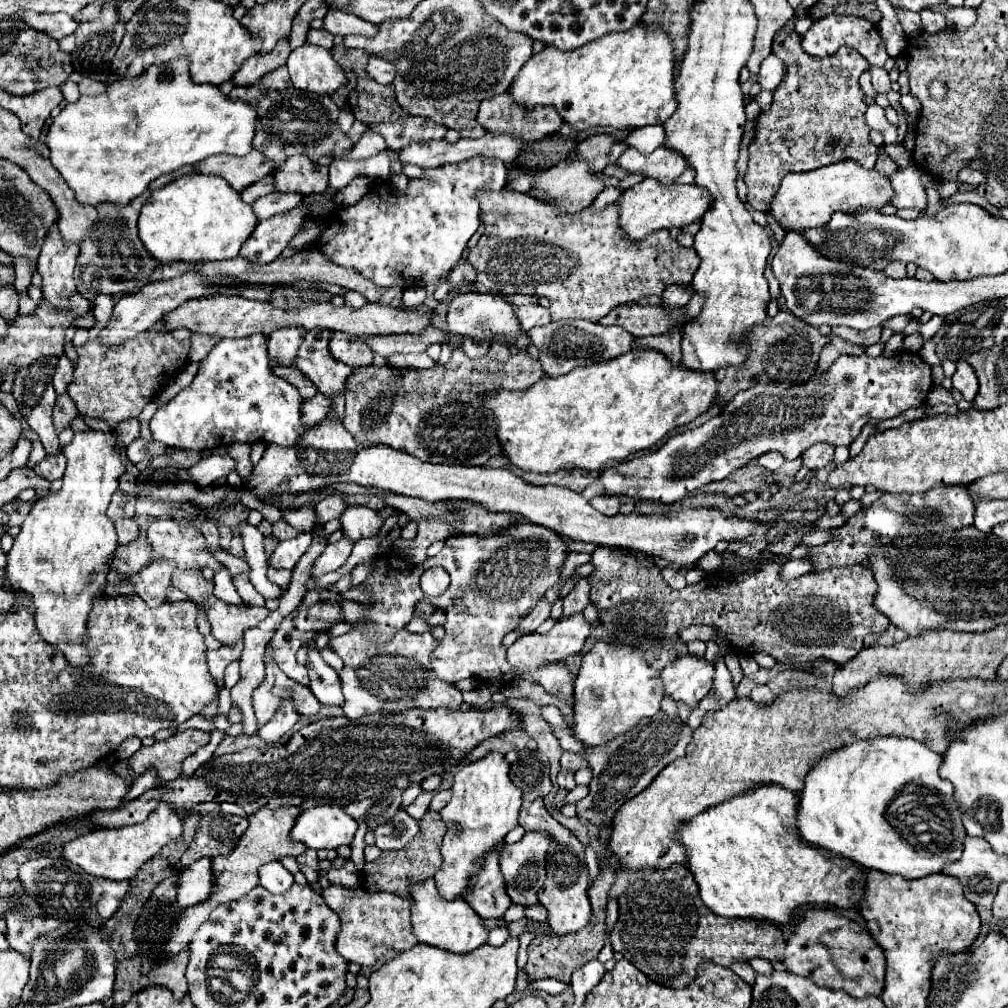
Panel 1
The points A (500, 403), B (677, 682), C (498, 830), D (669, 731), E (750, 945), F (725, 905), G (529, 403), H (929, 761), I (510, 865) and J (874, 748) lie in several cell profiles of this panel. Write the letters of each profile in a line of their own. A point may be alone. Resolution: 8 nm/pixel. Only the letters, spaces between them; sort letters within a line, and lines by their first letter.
A G
B
C
D
E
F
H J
I

